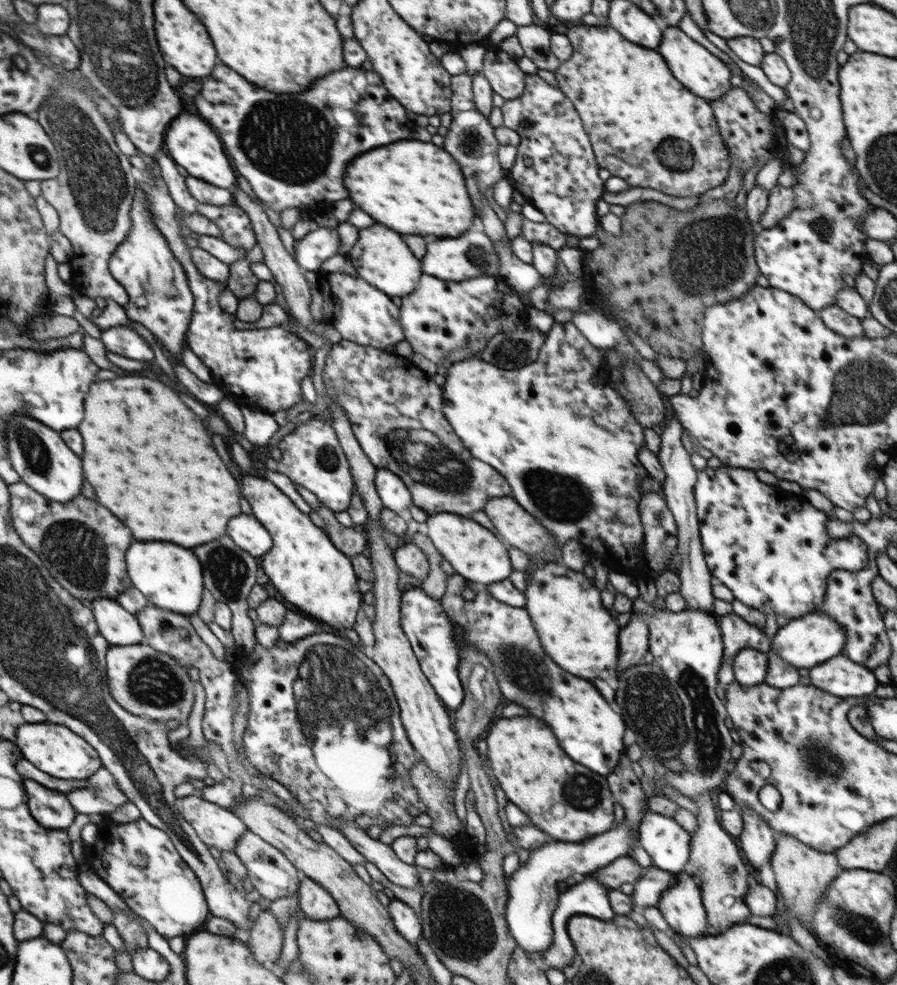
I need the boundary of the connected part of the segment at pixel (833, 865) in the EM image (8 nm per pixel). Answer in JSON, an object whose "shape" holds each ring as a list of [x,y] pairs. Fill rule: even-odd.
{"shape":[[[775,833],[775,840],[776,847],[769,865],[776,876],[784,904],[801,922],[813,922],[813,912],[817,909],[815,906],[819,903],[819,899],[823,898],[830,883],[843,870],[838,857],[834,853],[813,850],[804,843],[796,841],[792,834]]]}

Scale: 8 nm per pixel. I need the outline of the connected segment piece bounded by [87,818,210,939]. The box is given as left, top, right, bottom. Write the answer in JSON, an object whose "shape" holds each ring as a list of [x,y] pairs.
{"shape":[[[142,818],[128,824],[106,819],[99,826],[98,840],[87,848],[92,852],[91,869],[96,875],[164,938],[186,937],[197,932],[192,926],[206,922],[210,912],[203,886],[166,831]]]}

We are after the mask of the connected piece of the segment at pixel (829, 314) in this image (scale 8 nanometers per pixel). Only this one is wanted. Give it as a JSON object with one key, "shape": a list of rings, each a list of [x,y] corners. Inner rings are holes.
{"shape":[[[828,305],[818,311],[822,322],[838,335],[846,338],[866,338],[861,319],[848,314],[838,305]]]}

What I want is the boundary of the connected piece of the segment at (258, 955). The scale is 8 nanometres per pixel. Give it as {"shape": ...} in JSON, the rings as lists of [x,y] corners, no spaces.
{"shape":[[[274,909],[262,911],[251,928],[247,946],[252,948],[254,959],[261,963],[272,962],[278,959],[282,951],[282,937],[285,927],[276,920]]]}

